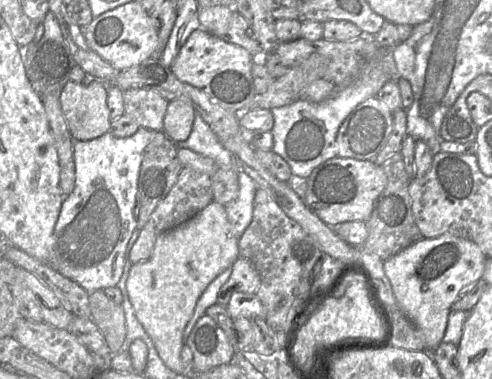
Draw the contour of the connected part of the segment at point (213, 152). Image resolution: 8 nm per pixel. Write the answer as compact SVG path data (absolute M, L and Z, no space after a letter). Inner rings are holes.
M195 112L192 131L185 141L174 142L178 148L188 148L214 160L217 168L235 168L233 157L227 151L201 115Z

